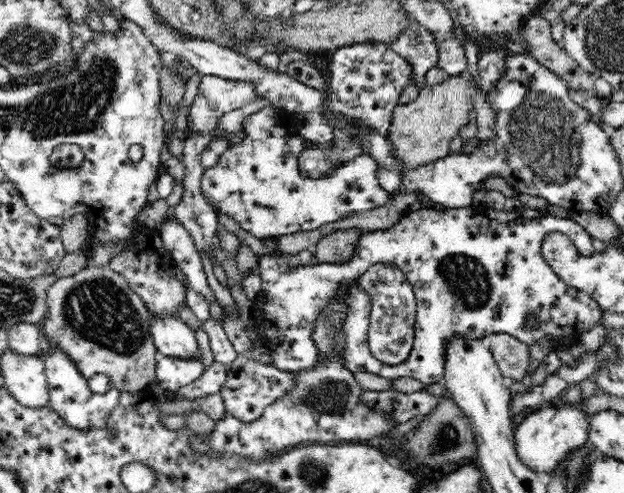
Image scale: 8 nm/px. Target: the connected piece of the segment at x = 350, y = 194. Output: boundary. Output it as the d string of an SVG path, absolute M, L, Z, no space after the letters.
M272 105L264 106L242 121L241 131L246 134L241 142L226 148L216 165L204 171L201 182L201 193L212 210L232 217L244 231L250 235L266 240L277 239L281 235L290 235L299 231L314 231L333 221L338 221L366 210L388 205L393 199L390 193L380 187L376 171L378 164L369 156L358 155L354 161L334 166L330 174L310 177L302 174L299 157L306 153L310 143L300 134L300 121L294 115Z

